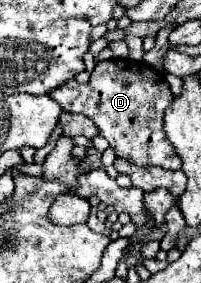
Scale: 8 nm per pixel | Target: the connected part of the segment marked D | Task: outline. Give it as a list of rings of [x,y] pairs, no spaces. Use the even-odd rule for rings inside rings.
[[[122,58],[104,60],[96,64],[86,84],[68,80],[60,88],[54,88],[50,96],[62,106],[62,110],[88,116],[120,158],[132,160],[138,166],[180,170],[180,156],[164,134],[164,110],[172,104],[172,92],[164,74],[148,64]]]

